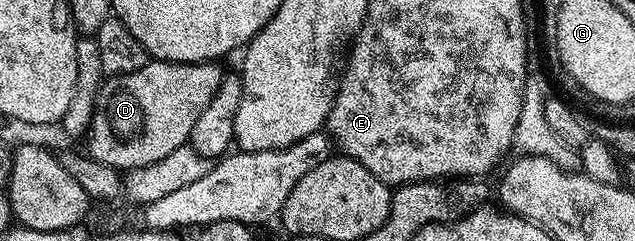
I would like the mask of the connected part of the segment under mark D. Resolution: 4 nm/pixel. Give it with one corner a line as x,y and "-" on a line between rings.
152,59
140,69
112,75
101,81
100,90
96,96
92,126
88,128
86,134
87,156
98,163
121,171
129,171
144,168
148,164
156,164
172,151
187,146
194,131
194,123
198,123
198,115
206,111
206,103
214,99
218,87
224,82
226,73
225,70
220,70
220,67
214,61
174,63

